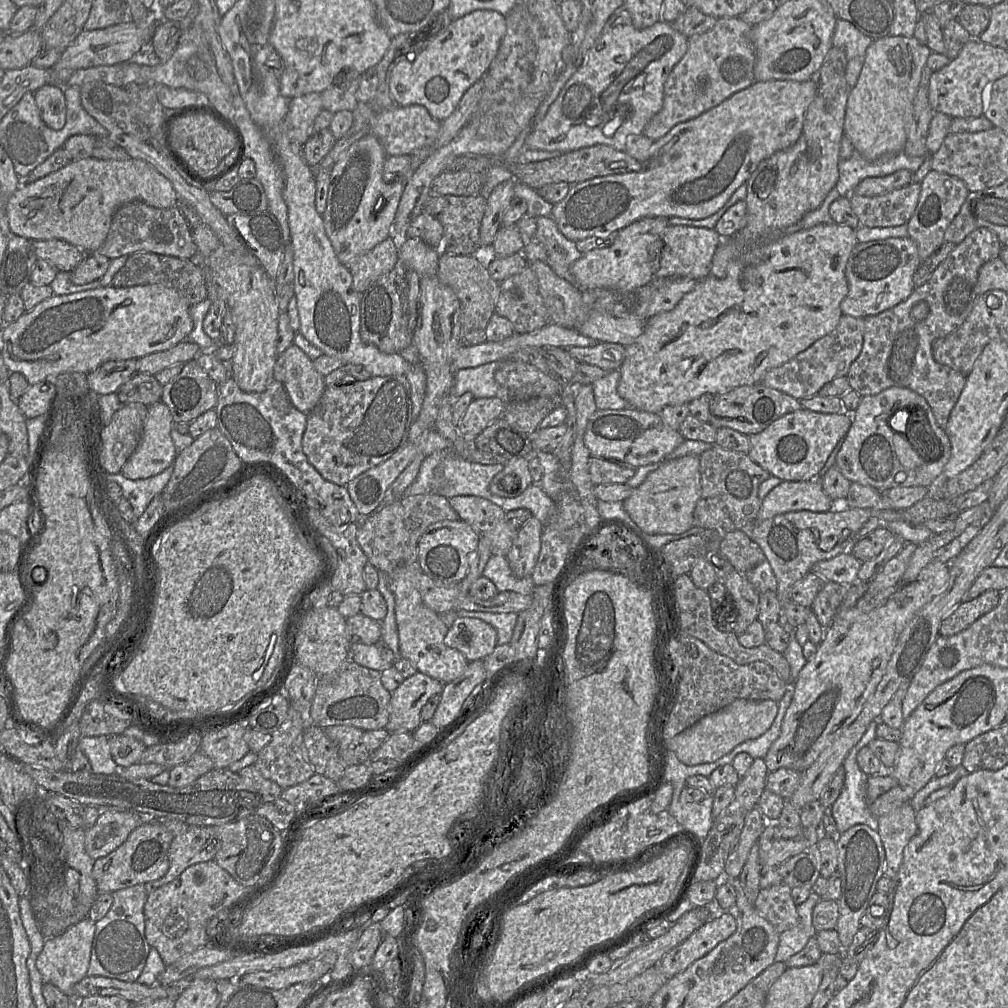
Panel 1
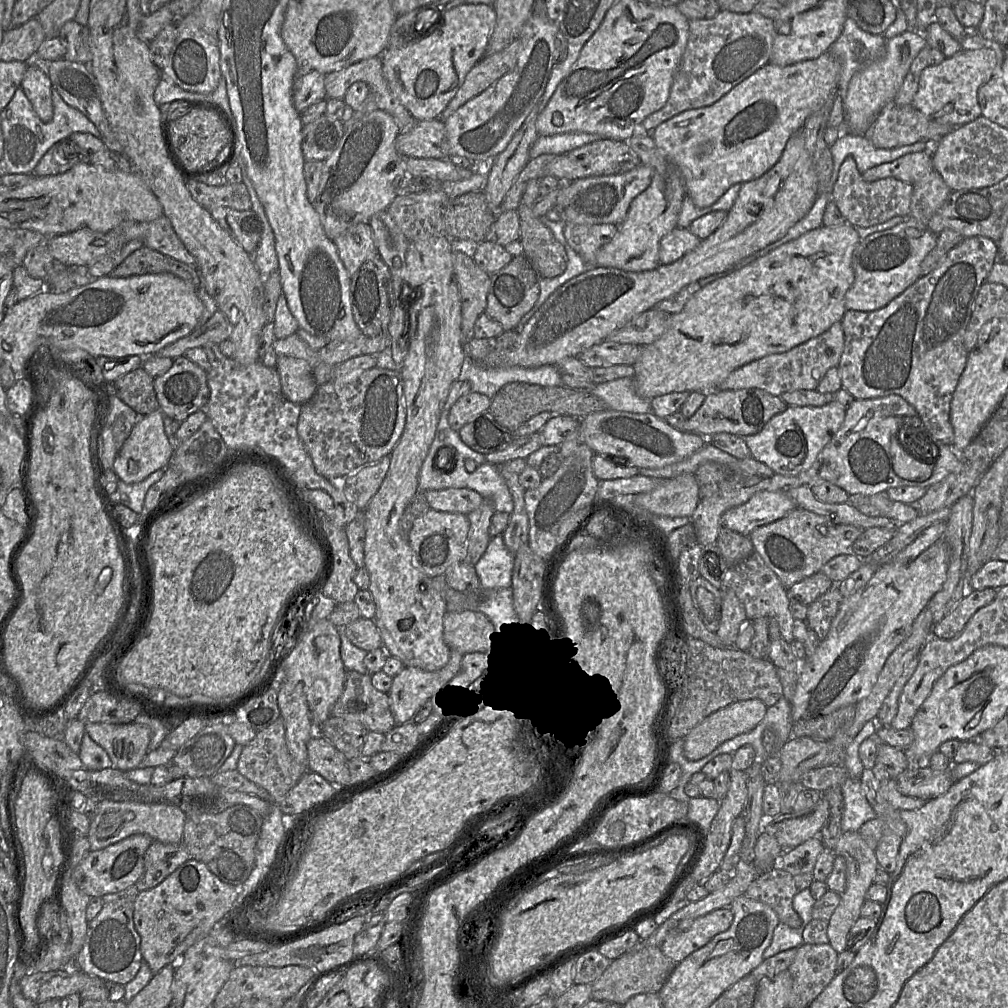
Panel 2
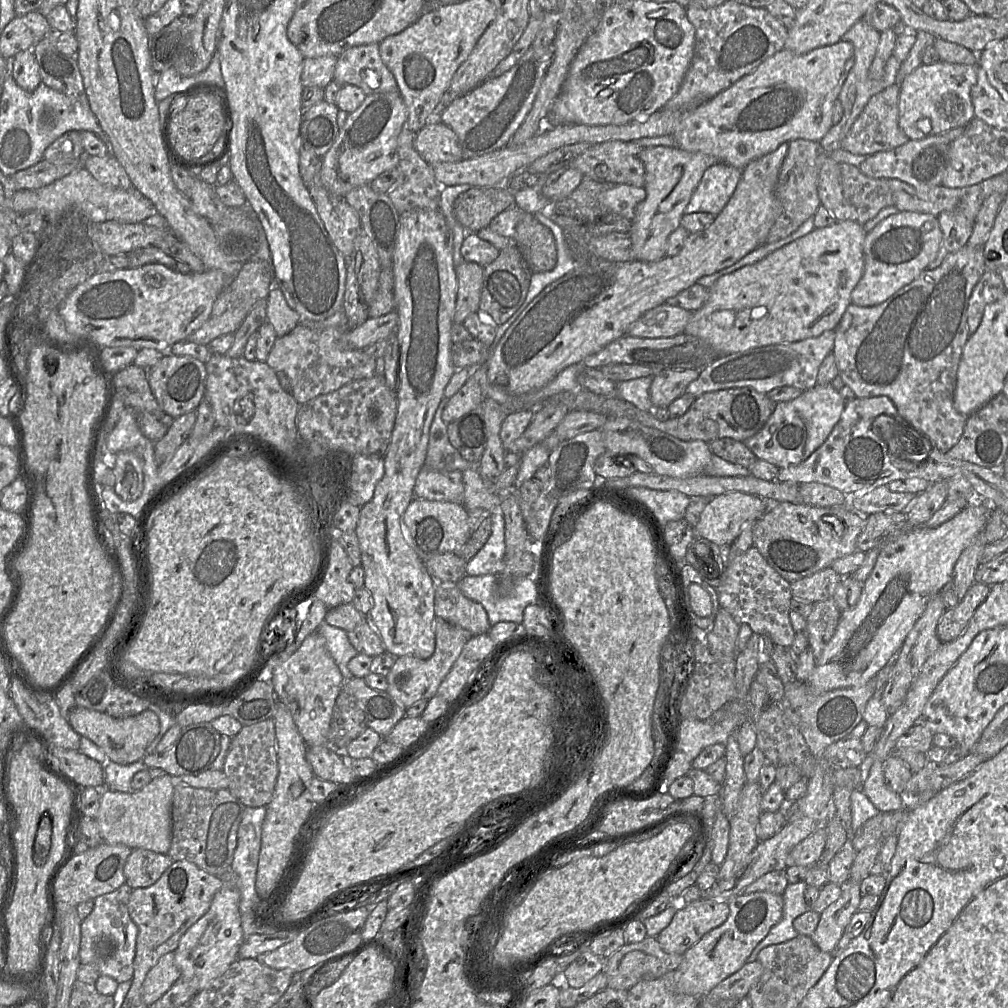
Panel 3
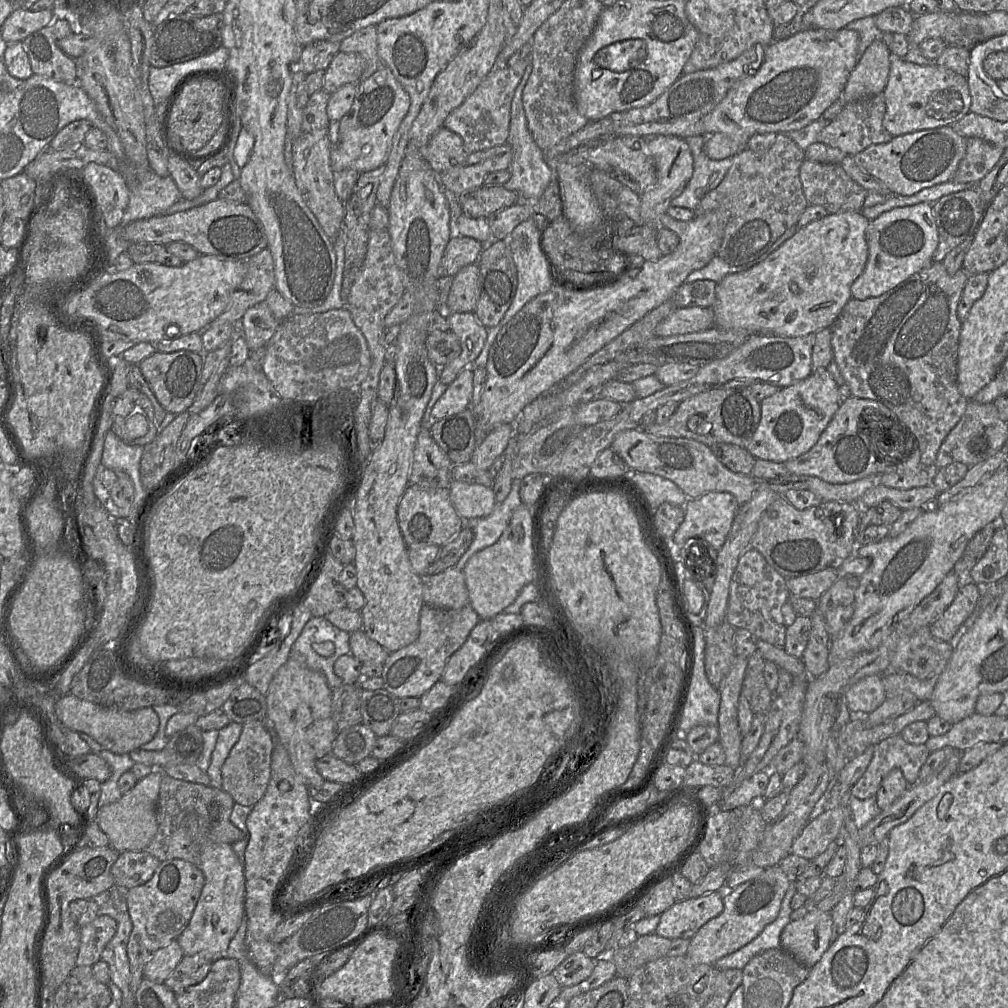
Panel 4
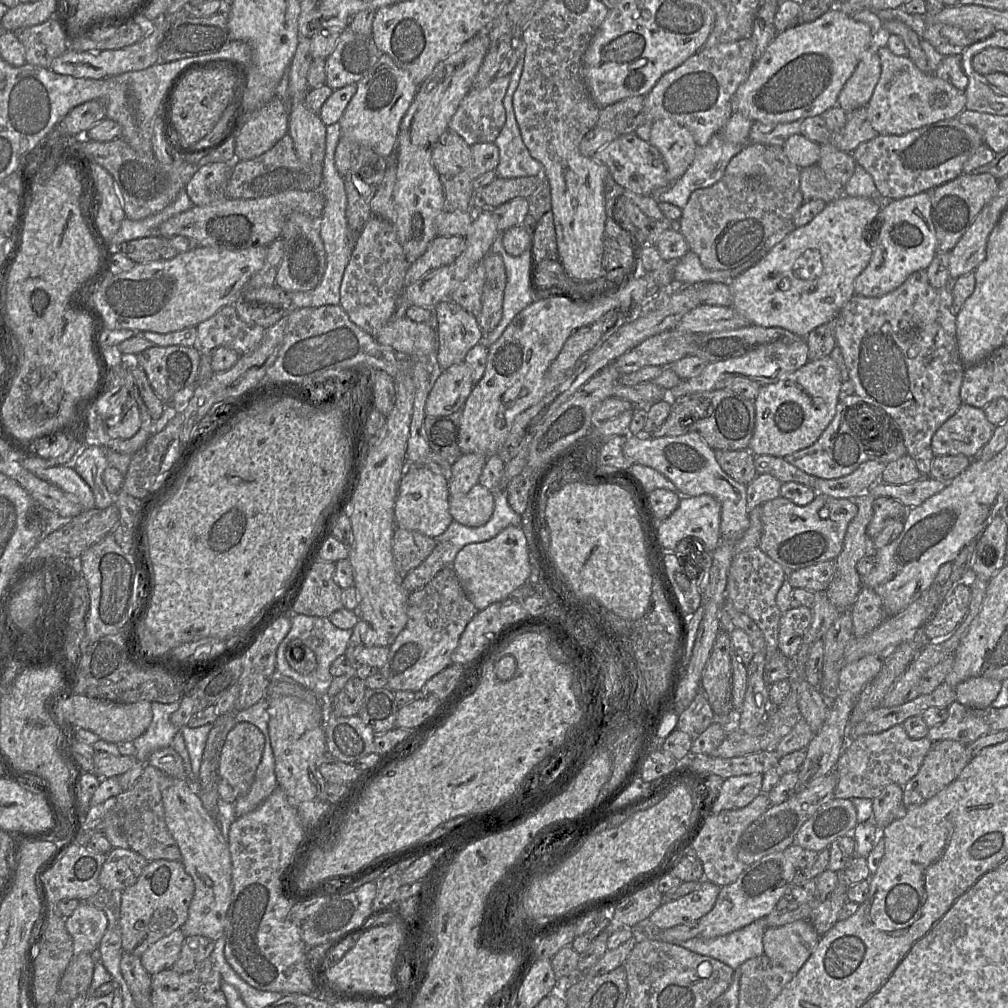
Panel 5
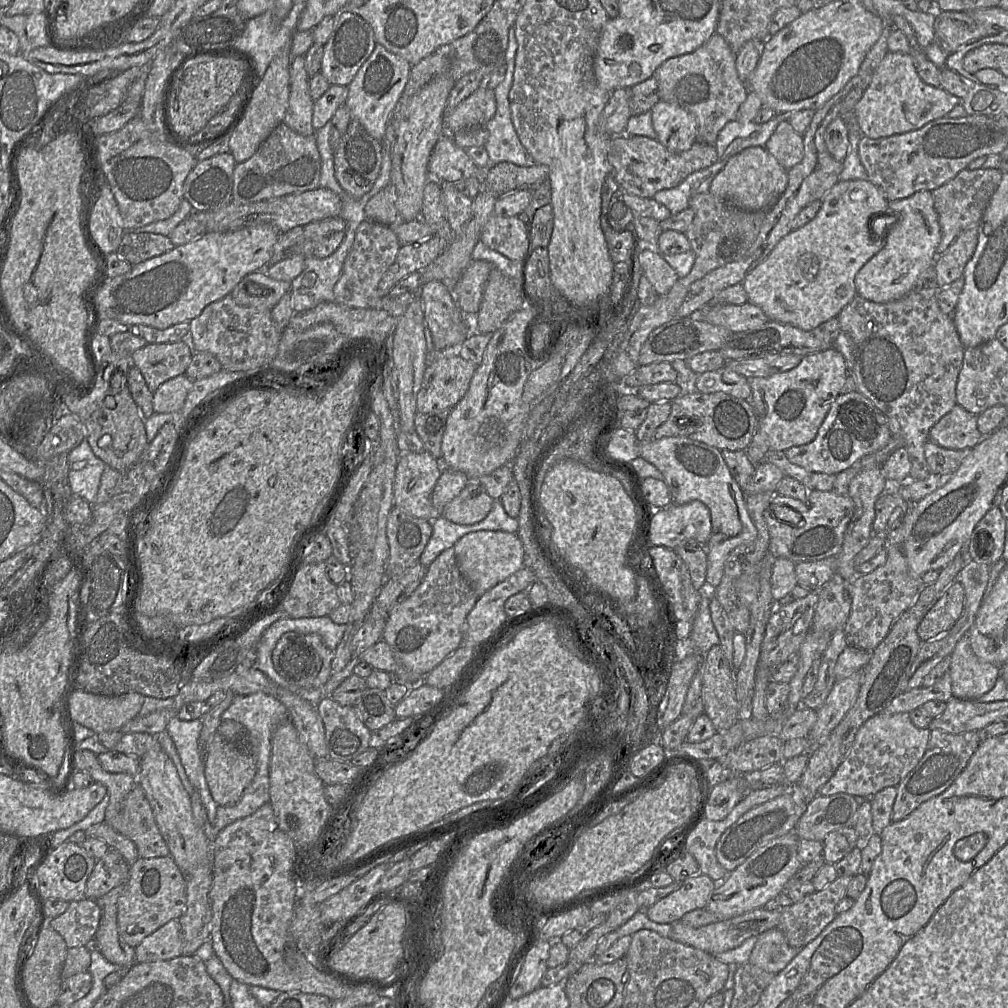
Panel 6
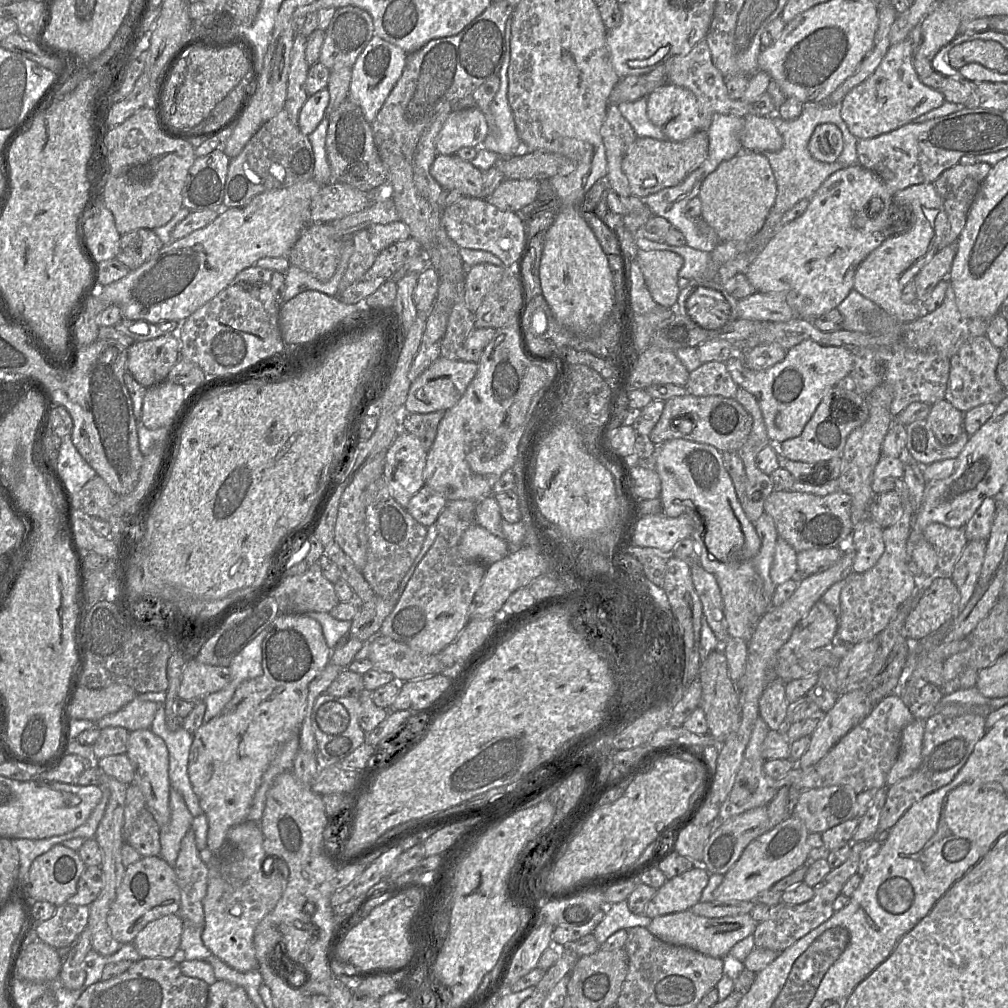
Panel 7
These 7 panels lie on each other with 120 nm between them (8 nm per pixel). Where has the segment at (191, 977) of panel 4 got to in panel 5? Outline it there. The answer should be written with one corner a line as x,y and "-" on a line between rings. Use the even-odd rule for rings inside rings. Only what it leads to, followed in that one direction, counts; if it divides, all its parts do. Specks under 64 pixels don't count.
205,936
185,937
180,955
172,969
177,973
192,971
200,962
210,957
214,945
215,942

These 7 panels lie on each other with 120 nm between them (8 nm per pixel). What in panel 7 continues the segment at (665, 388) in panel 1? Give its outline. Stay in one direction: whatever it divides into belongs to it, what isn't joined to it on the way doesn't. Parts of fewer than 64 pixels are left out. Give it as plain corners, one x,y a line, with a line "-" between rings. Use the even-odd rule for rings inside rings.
859,164
843,168
825,180
809,199
806,211
783,225
766,243
746,269
746,277
755,291
782,295
796,318
811,320
837,308
854,289
854,276
859,265
882,244
881,231
863,231
870,222
876,222
876,212
893,203
893,194
882,180

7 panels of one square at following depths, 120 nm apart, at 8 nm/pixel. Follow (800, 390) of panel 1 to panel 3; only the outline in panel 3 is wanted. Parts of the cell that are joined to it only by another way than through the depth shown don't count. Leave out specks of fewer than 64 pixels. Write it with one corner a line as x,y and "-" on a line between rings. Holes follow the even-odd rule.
835,329
804,340
757,347
733,354
717,355
712,362
699,370
698,377
686,389
686,393
699,397
706,392
729,388
748,387
759,393
792,386
801,391
817,385
819,367
825,357
833,352

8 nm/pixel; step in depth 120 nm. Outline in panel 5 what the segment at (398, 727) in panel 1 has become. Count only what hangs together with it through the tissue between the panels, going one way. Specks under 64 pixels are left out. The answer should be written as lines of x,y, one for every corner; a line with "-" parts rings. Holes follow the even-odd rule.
446,566
422,589
409,593
407,624
389,647
388,658
380,668
392,691
420,693
425,683
452,664
451,655
466,625
478,612
466,596
451,566

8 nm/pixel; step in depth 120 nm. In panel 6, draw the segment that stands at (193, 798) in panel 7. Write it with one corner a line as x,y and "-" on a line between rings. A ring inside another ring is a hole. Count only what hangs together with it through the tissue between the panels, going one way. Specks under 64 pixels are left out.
174,716
169,720
166,732
175,744
190,783
200,794
209,822
213,823
219,805
212,798
205,779
203,755
199,746
202,727
202,719
184,721

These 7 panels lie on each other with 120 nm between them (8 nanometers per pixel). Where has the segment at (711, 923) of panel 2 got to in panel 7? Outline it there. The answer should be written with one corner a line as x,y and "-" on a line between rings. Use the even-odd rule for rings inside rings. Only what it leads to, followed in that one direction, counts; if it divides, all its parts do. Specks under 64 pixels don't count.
701,864
667,881
657,889
645,909
651,919
690,910
701,902
703,889
707,886
710,873

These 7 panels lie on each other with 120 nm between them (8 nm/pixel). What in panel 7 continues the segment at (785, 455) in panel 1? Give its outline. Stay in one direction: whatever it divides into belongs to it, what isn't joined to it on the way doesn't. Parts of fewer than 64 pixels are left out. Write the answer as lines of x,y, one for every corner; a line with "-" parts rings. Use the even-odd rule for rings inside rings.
804,340
788,349
781,362
765,370
754,371
748,368
745,362
739,360
739,349
734,346
734,352
726,360
725,365
734,382
755,396
760,405
770,441
780,444
802,433
826,393
851,372
853,368
852,350
846,347
824,346
812,340

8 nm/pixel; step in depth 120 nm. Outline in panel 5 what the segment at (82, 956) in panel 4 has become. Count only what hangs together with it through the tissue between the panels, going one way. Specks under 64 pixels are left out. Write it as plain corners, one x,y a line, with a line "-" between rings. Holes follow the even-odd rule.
81,902
65,920
66,930
73,940
74,955
91,954
97,949
107,924
108,919
102,910

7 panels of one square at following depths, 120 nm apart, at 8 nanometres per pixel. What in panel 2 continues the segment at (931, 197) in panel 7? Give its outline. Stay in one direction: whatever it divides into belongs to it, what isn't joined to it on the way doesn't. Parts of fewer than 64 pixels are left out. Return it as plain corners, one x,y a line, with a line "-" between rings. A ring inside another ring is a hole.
906,217
905,221
887,230
875,232
861,239
852,256
854,283
845,295
847,310
875,311
886,306
921,277
921,263
936,246
938,235
919,221

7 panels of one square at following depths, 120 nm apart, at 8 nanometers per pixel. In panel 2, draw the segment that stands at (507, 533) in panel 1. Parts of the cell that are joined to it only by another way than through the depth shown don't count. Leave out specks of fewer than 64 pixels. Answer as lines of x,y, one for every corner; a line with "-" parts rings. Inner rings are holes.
447,488
424,492
430,508
442,512
469,514
483,502
483,497
468,488

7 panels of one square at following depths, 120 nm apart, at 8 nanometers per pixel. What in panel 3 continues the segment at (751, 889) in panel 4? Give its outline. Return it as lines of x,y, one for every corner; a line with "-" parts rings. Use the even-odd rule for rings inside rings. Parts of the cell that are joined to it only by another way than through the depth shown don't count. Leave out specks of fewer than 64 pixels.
769,892
741,893
727,901
730,909
727,920
706,933
683,954
683,960
675,971
676,989
686,995
703,998
721,981
740,970
754,948
780,922
783,914
783,895

